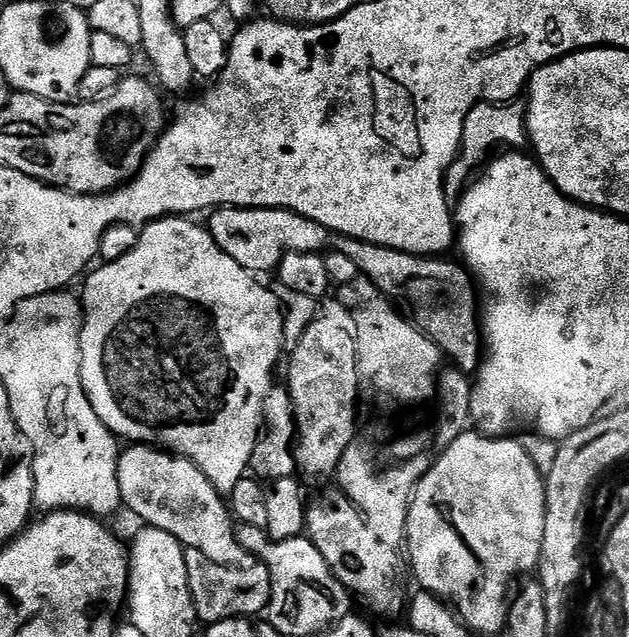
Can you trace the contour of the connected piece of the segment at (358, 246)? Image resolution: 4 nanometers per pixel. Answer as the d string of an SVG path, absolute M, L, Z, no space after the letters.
M224 206L214 209L210 216L211 221L206 221L205 227L217 242L217 246L221 246L221 250L225 254L229 254L229 258L233 258L233 262L237 262L245 271L252 274L260 274L259 272L274 273L284 256L290 252L322 253L323 248L332 240L334 251L347 256L352 267L364 279L370 281L383 296L394 303L405 304L409 308L408 313L412 323L425 333L446 357L448 355L453 359L450 361L456 367L468 374L478 371L483 354L481 316L480 313L477 314L477 296L473 288L473 278L460 263L447 262L443 260L445 258L409 255L407 252L366 243L363 240L353 239L351 236L332 238L327 228L313 222L312 219L307 219L303 215L298 215L296 212L290 212L284 208L232 208Z

